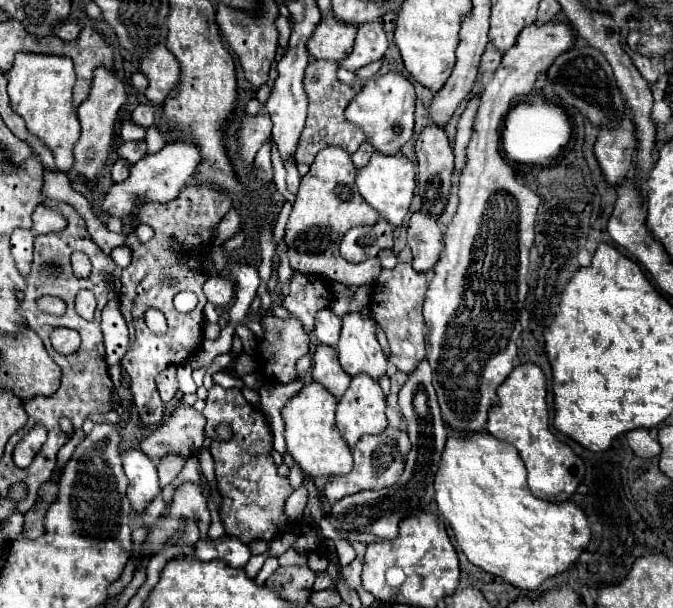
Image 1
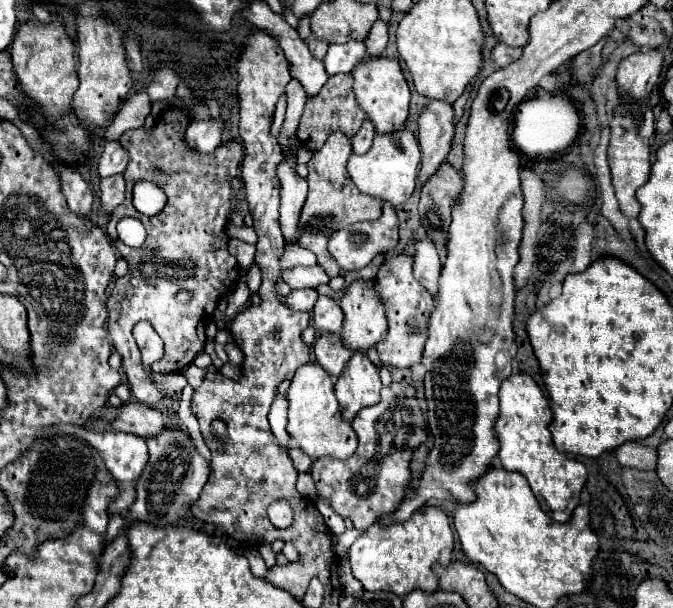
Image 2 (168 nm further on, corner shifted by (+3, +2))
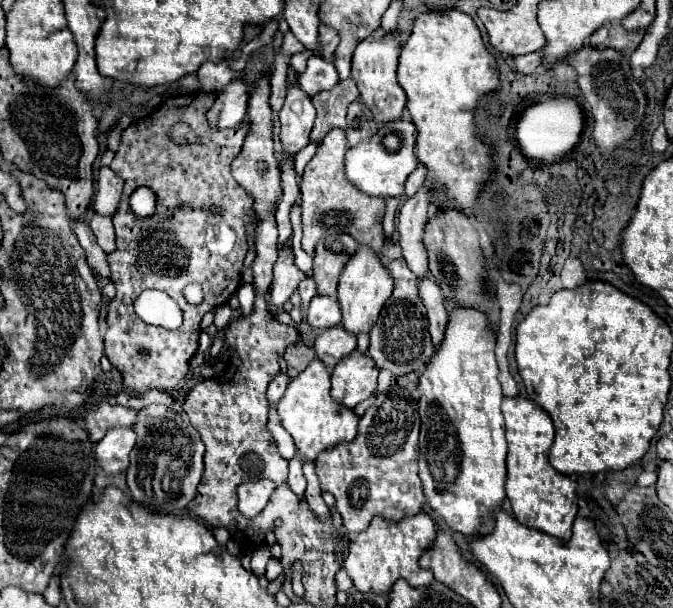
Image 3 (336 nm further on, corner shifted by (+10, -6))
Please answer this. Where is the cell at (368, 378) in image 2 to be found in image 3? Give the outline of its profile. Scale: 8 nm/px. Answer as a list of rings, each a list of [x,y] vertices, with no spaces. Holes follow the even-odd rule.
[[[358,350],[340,360],[332,372],[332,398],[348,408],[370,398],[376,390],[378,368],[368,354]]]

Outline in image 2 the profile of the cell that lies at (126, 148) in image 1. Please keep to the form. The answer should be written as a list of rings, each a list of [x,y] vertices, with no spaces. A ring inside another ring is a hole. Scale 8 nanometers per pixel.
[[[117,140],[105,142],[105,148],[103,148],[103,154],[99,160],[99,174],[103,178],[113,176],[113,174],[121,174],[125,170],[127,162],[129,162],[127,150],[123,150]]]

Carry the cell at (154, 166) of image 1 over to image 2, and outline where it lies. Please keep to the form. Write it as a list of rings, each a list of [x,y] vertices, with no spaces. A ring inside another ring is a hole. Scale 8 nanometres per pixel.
[[[209,120],[209,122],[191,122],[185,130],[185,146],[197,150],[201,154],[213,152],[221,146],[223,134],[223,120]]]

